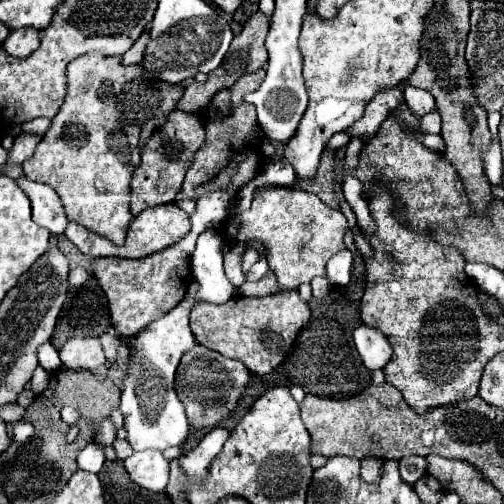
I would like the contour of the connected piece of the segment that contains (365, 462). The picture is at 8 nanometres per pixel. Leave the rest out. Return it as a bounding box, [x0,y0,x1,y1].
[361,458,383,482]

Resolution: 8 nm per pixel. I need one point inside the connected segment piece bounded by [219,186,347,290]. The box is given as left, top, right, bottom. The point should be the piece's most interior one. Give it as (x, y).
(299, 232)

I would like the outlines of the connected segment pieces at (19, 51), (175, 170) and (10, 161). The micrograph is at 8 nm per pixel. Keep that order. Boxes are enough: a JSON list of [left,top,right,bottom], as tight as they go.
[[3,28,39,58],[131,110,205,216],[5,134,41,166]]

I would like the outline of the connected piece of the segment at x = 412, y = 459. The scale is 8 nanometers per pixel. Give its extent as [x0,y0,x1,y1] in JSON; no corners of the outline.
[399,456,425,486]

